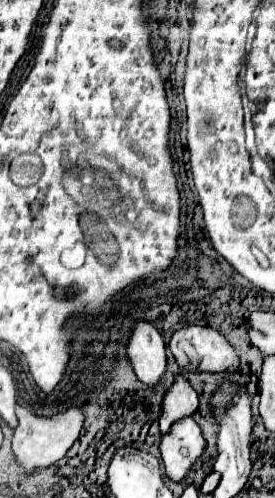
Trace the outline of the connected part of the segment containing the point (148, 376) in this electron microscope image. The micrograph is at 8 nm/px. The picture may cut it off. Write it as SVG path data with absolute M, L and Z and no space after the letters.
M134 321L128 331L126 357L138 375L138 379L146 385L156 385L166 367L166 343L158 329L150 321Z

